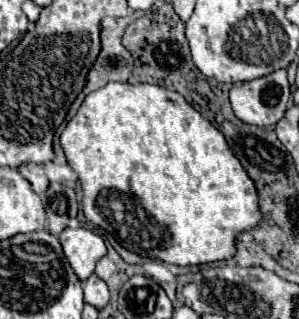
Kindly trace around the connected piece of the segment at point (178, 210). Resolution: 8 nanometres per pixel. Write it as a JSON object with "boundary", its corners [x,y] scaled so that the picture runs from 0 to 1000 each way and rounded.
{"boundary":[[[361,257],[334,282],[301,288],[281,307],[274,332],[261,339],[254,364],[234,370],[234,382],[221,389],[214,414],[201,420],[201,458],[207,458],[214,483],[221,483],[227,514],[261,545],[261,564],[274,577],[274,658],[281,658],[281,677],[308,702],[321,702],[341,721],[368,727],[421,784],[455,790],[468,803],[528,809],[542,821],[569,821],[569,828],[595,828],[595,834],[656,834],[656,828],[689,828],[689,821],[763,815],[769,803],[789,796],[789,771],[783,771],[789,734],[849,715],[876,690],[876,671],[863,658],[863,602],[856,602],[856,583],[829,558],[829,545],[809,527],[809,514],[796,508],[796,495],[763,464],[749,426],[689,370],[676,370],[676,357],[656,351],[615,313],[615,301],[602,301],[602,295],[589,295],[575,282],[555,282],[548,270],[522,270],[522,263],[435,263],[435,257],[415,257],[415,263],[408,257]]]}

